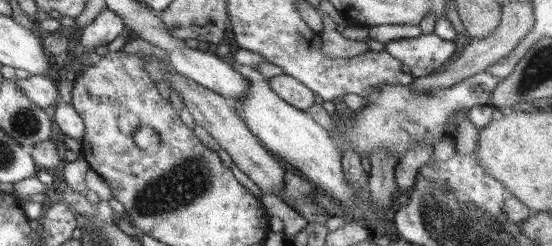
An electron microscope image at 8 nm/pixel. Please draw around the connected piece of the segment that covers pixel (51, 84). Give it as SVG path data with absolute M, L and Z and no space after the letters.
M31 76L27 79L16 79L22 92L42 109L53 112L58 103L62 102L60 84L46 76Z

